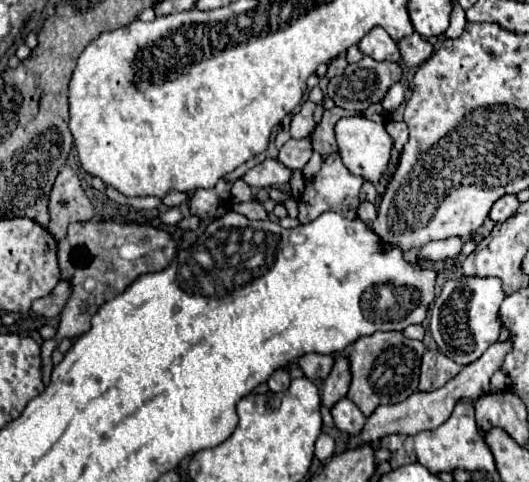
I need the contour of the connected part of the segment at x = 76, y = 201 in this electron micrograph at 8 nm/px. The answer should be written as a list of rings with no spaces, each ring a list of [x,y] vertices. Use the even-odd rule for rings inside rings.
[[[64,166],[52,186],[50,194],[50,226],[48,232],[60,240],[66,236],[70,222],[84,222],[94,218],[94,206],[88,202],[78,176],[72,168]]]

